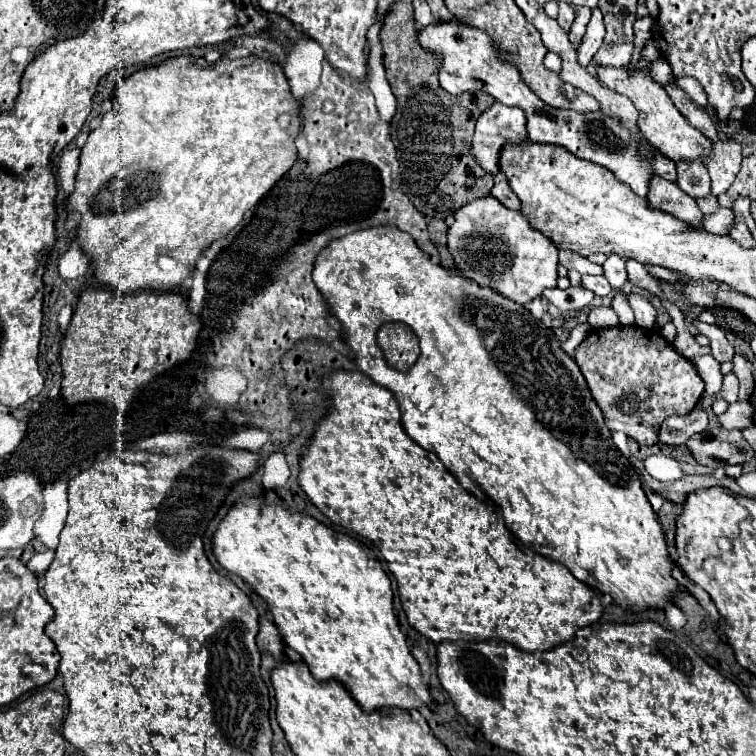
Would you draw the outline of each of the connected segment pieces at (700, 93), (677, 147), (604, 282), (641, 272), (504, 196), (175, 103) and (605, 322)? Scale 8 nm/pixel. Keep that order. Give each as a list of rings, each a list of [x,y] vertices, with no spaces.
[[[690,77],[678,79],[676,85],[680,85],[680,89],[684,89],[684,93],[688,93],[688,99],[690,99],[692,103],[700,105],[702,109],[706,107],[706,93],[704,93],[702,85],[700,85],[696,79],[690,79]]]
[[[640,61],[632,75],[624,67],[620,67],[620,69],[616,69],[616,67],[598,67],[598,79],[608,89],[626,95],[634,103],[634,107],[640,113],[638,115],[638,125],[640,125],[642,135],[650,141],[650,145],[654,145],[668,159],[672,159],[672,161],[682,161],[682,159],[692,161],[692,159],[700,159],[702,155],[708,157],[708,153],[712,153],[712,141],[708,141],[698,129],[688,125],[688,121],[672,105],[666,91],[650,79],[648,67],[650,67],[648,63]]]
[[[582,275],[582,287],[594,291],[598,297],[606,297],[606,295],[612,293],[612,285],[610,285],[608,279],[602,277],[602,275],[596,275],[596,277],[592,277],[592,275]]]
[[[628,261],[628,263],[626,263],[626,271],[628,271],[628,279],[630,279],[634,285],[638,285],[638,287],[650,291],[652,295],[660,295],[660,287],[658,287],[658,283],[654,281],[654,277],[648,275],[648,271],[646,271],[644,265]]]
[[[502,173],[496,175],[496,185],[492,187],[492,195],[502,203],[506,205],[508,209],[520,209],[520,199],[516,197],[516,193],[510,189],[506,177]]]
[[[256,55],[234,59],[234,61],[218,59],[216,63],[208,67],[192,65],[192,59],[186,59],[186,57],[166,59],[164,63],[156,67],[148,67],[130,77],[119,78],[112,103],[114,103],[112,109],[102,115],[100,125],[94,131],[90,131],[88,141],[82,147],[80,169],[76,173],[76,185],[74,185],[74,191],[68,195],[68,203],[66,203],[68,213],[80,215],[80,223],[76,227],[76,241],[82,253],[94,265],[94,275],[102,285],[111,286],[114,290],[124,291],[124,293],[168,291],[168,289],[172,291],[180,287],[184,279],[190,277],[198,259],[206,253],[212,241],[224,239],[242,221],[244,213],[252,209],[272,189],[272,185],[294,165],[298,157],[294,139],[300,131],[298,103],[296,99],[292,99],[290,85],[286,81],[286,75],[282,73],[282,67]]]
[[[592,307],[588,313],[588,323],[594,329],[608,329],[618,325],[618,317],[610,307]]]

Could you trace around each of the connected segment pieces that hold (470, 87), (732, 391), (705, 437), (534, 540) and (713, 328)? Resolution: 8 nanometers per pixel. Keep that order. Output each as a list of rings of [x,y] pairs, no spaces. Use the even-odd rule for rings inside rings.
[[[462,23],[426,25],[418,29],[418,41],[428,53],[432,53],[436,59],[442,61],[440,75],[438,75],[442,89],[446,89],[452,95],[460,95],[464,91],[486,91],[504,105],[520,107],[526,113],[528,137],[534,143],[562,145],[576,157],[584,157],[586,161],[592,161],[610,169],[616,175],[616,179],[628,185],[638,197],[646,197],[648,181],[650,181],[648,175],[652,171],[648,171],[644,163],[642,165],[638,163],[638,159],[634,157],[636,147],[630,139],[630,133],[622,129],[616,123],[616,119],[610,119],[600,111],[578,113],[578,111],[566,111],[566,109],[552,109],[530,91],[530,87],[518,75],[516,67],[496,57],[496,49],[492,47],[490,37],[480,29],[472,29]]]
[[[728,373],[724,377],[724,385],[722,385],[722,391],[720,391],[720,395],[724,397],[726,403],[736,403],[738,401],[738,379],[732,377],[732,375],[734,373]]]
[[[722,427],[707,429],[686,441],[692,457],[700,465],[736,465],[754,457],[752,447],[746,443],[740,430],[728,431]]]
[[[378,225],[376,229],[362,229],[362,231],[348,233],[340,239],[330,241],[318,253],[318,257],[314,261],[312,277],[314,277],[318,291],[326,299],[332,315],[342,323],[344,343],[350,349],[354,365],[364,375],[368,375],[372,381],[376,381],[376,385],[394,393],[394,397],[400,405],[402,425],[404,425],[406,433],[416,443],[420,443],[424,449],[436,453],[440,457],[440,461],[448,467],[448,471],[458,479],[458,483],[464,485],[464,489],[474,493],[478,499],[484,497],[486,501],[492,501],[496,505],[496,509],[500,511],[508,529],[512,529],[512,533],[516,537],[520,537],[522,543],[528,543],[534,551],[538,551],[554,561],[560,561],[562,565],[566,565],[570,569],[570,573],[576,579],[580,579],[582,583],[586,583],[590,587],[600,589],[602,593],[608,593],[622,607],[628,607],[634,611],[642,611],[648,607],[662,609],[672,599],[672,591],[678,589],[680,583],[672,577],[672,565],[668,561],[664,529],[658,523],[656,513],[652,511],[652,507],[642,491],[642,483],[640,483],[638,475],[634,473],[634,469],[630,467],[628,457],[622,457],[620,449],[614,445],[610,429],[604,425],[602,411],[596,405],[596,401],[592,399],[584,375],[580,373],[576,361],[562,349],[560,341],[554,337],[554,331],[550,327],[546,327],[540,319],[534,319],[530,315],[530,311],[522,305],[516,305],[516,301],[508,301],[508,297],[496,293],[494,289],[480,287],[480,285],[476,285],[476,281],[458,275],[454,269],[434,263],[428,255],[424,255],[424,251],[416,245],[416,241],[408,233],[400,231],[394,225]],[[386,321],[400,321],[400,323],[410,325],[420,341],[420,357],[404,373],[388,367],[382,357],[382,351],[376,347],[376,331]]]
[[[700,321],[698,325],[698,333],[706,335],[710,339],[710,355],[718,361],[718,363],[726,363],[732,361],[734,357],[734,349],[726,339],[726,331],[720,325],[708,325],[704,321]]]

